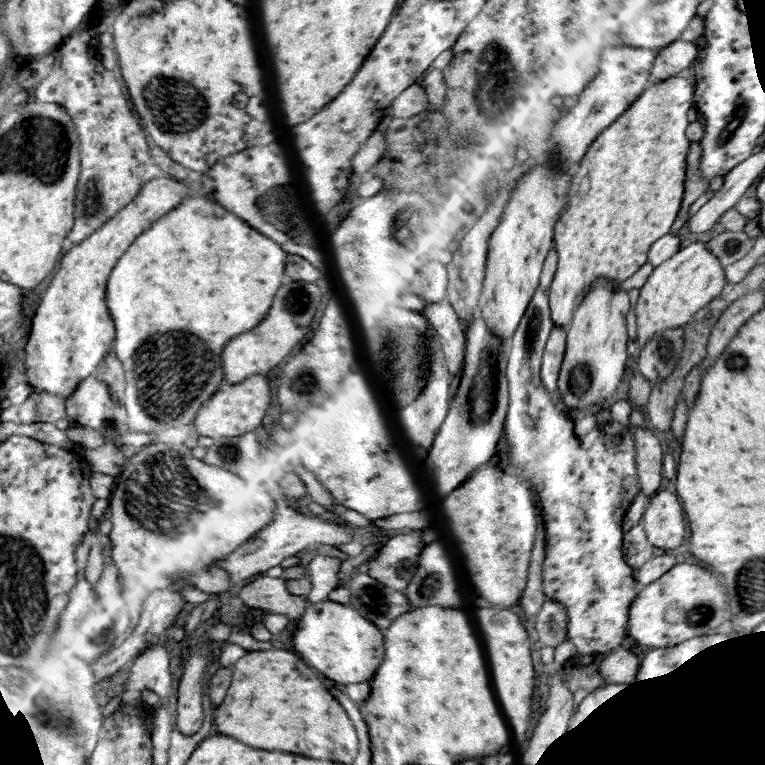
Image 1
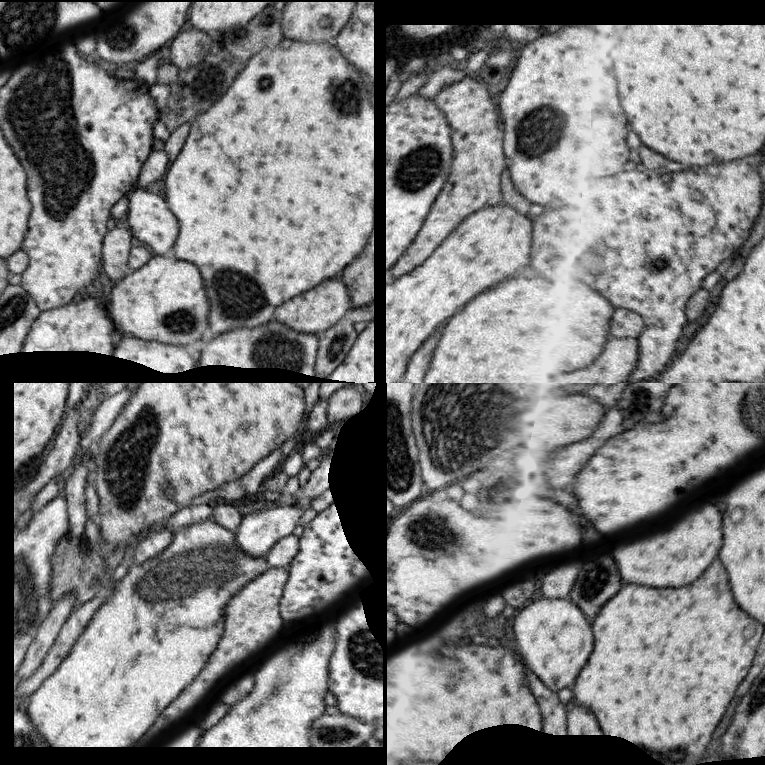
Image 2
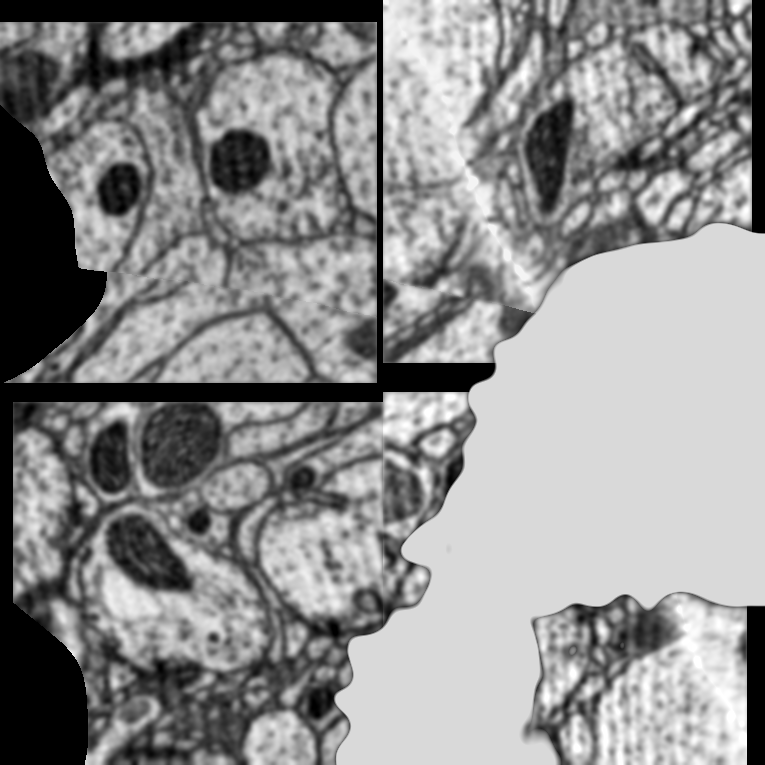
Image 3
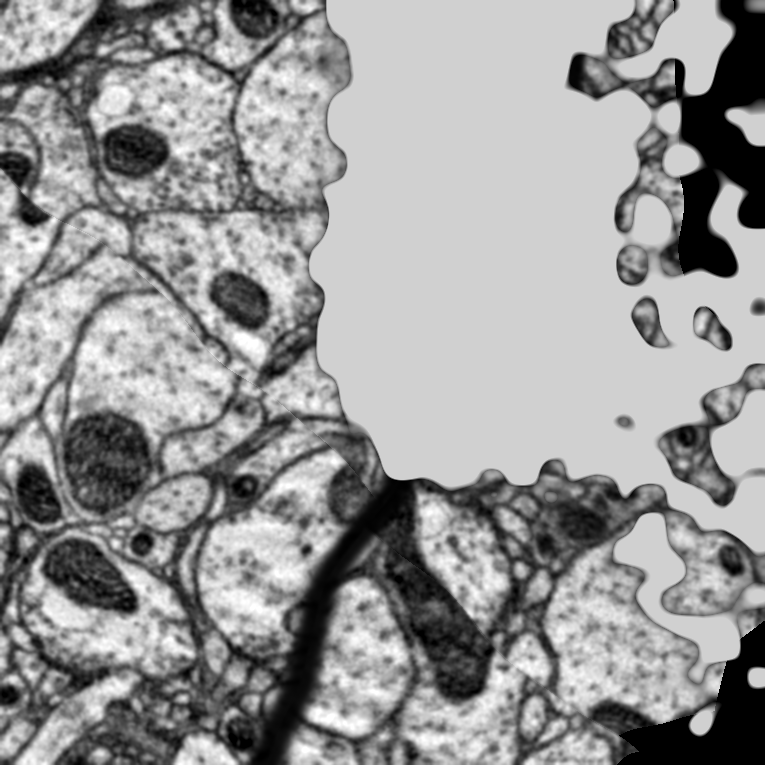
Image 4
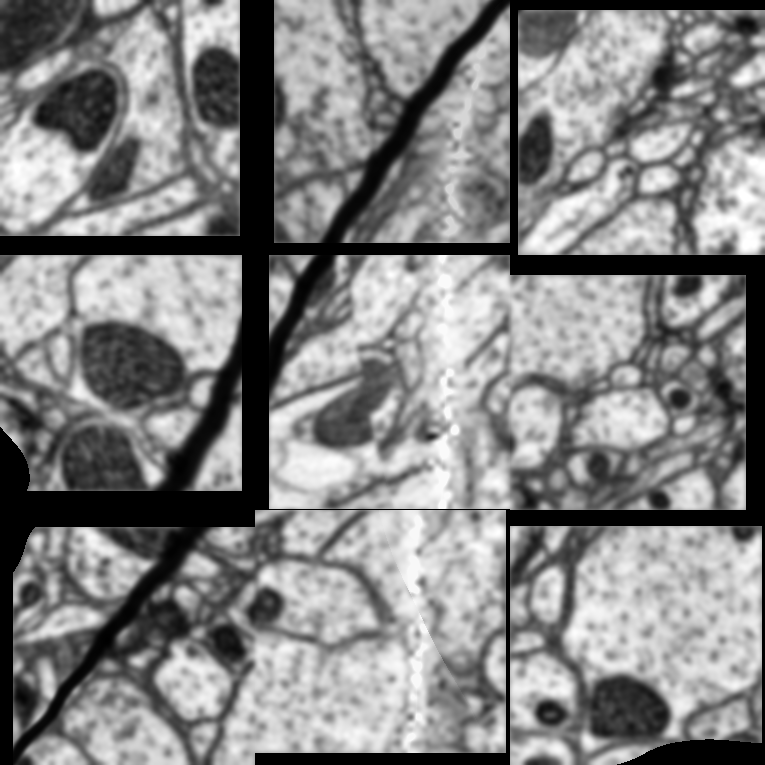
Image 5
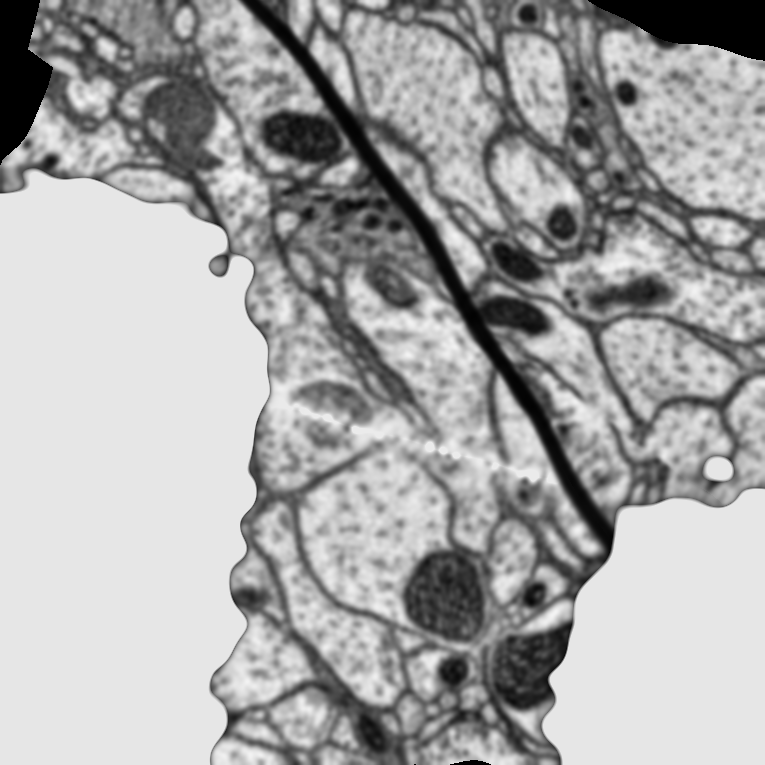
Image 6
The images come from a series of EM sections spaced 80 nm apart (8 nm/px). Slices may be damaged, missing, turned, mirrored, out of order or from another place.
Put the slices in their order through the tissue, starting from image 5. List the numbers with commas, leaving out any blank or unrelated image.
5, 1, 6, 4, 3, 2

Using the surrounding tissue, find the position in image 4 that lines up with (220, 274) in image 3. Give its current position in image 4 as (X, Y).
(126, 237)

